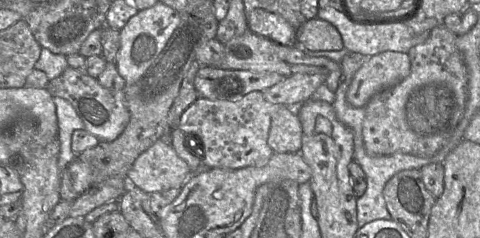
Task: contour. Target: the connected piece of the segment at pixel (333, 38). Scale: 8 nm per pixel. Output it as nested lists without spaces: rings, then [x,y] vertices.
[[[317,17],[306,21],[296,30],[295,46],[305,51],[340,51],[342,37],[334,25]]]

